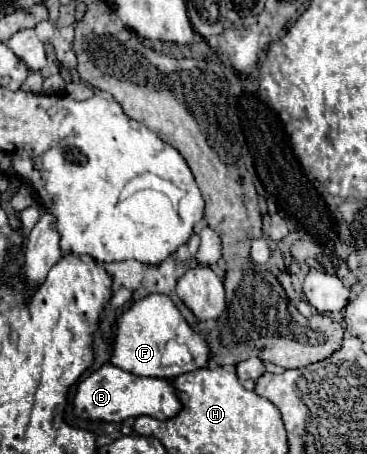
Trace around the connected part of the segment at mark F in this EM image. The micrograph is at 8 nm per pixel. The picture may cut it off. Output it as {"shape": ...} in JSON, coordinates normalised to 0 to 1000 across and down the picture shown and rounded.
{"shape":[[[411,645],[368,663],[346,685],[335,685],[319,698],[313,716],[302,720],[297,747],[302,747],[302,804],[330,808],[362,826],[471,835],[493,822],[569,804],[575,791],[559,747],[510,716],[510,707],[493,698],[488,681],[455,650],[428,645]]]}

